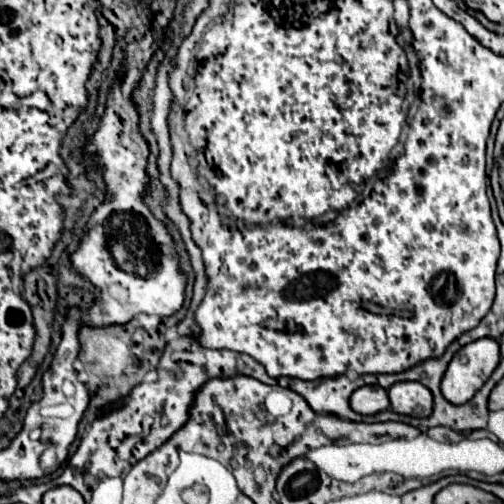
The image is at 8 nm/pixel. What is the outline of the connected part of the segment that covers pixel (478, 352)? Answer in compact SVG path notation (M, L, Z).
M481 338L463 346L453 356L441 380L443 396L455 406L469 402L469 398L473 398L473 394L499 366L499 362L499 342L493 338Z

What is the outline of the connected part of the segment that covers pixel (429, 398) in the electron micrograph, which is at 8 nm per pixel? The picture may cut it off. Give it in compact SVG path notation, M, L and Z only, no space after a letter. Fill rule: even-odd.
M397 382L389 388L391 410L397 414L427 418L433 412L433 394L419 382Z

